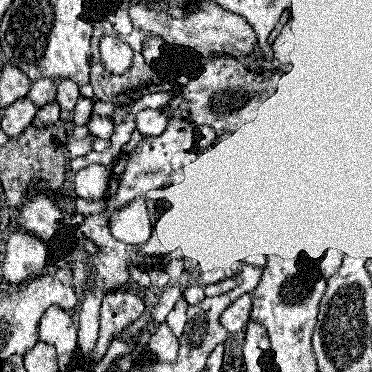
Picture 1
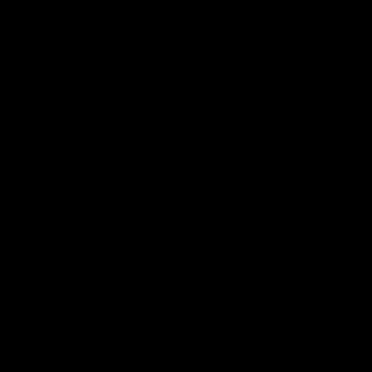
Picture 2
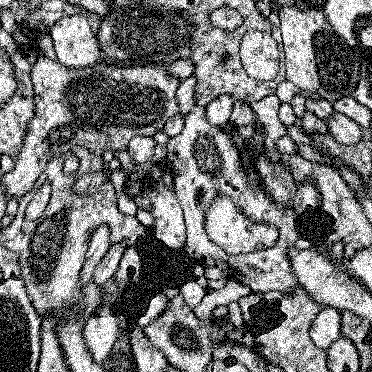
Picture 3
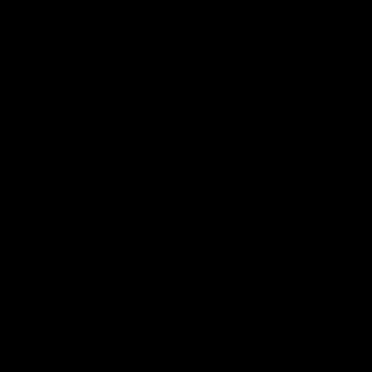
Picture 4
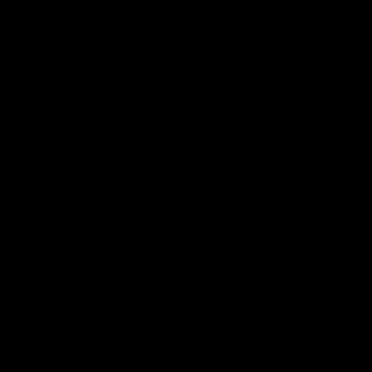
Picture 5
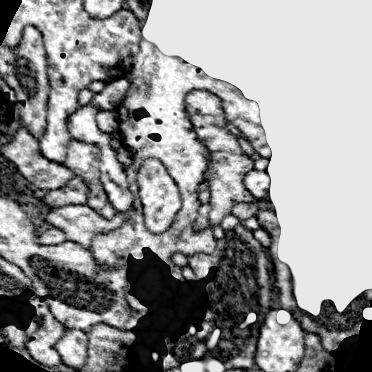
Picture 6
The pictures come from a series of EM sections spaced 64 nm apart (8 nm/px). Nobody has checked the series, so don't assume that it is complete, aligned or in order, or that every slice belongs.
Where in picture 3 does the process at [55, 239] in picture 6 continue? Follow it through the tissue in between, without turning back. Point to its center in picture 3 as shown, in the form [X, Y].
[104, 271]

